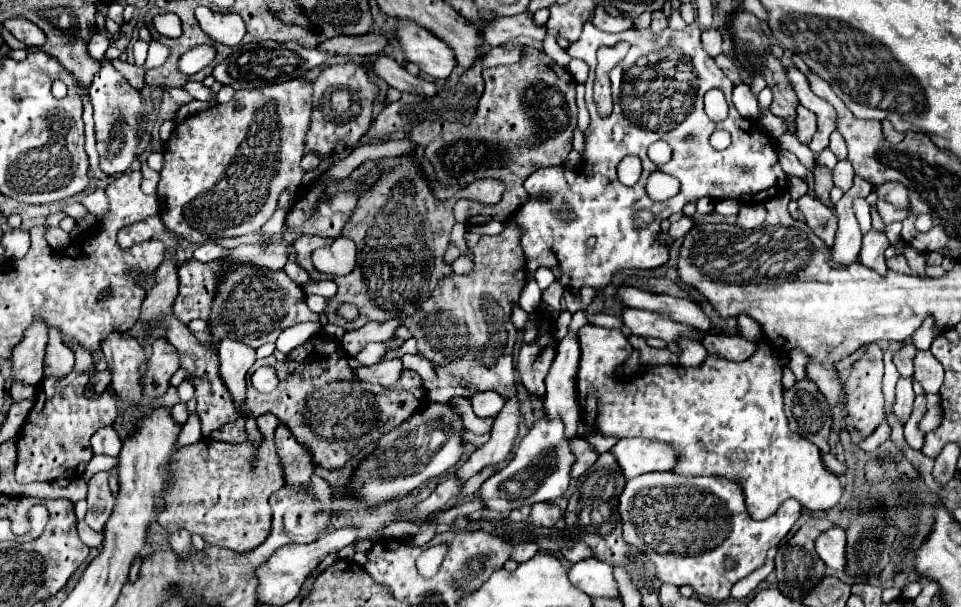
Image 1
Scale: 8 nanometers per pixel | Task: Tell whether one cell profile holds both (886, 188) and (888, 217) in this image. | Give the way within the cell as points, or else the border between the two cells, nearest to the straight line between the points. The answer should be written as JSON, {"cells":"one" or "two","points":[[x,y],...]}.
{"cells":"two","points":[[879,199],[883,199],[887,201],[887,203],[891,203],[891,205],[899,207],[901,210],[908,209]]}

